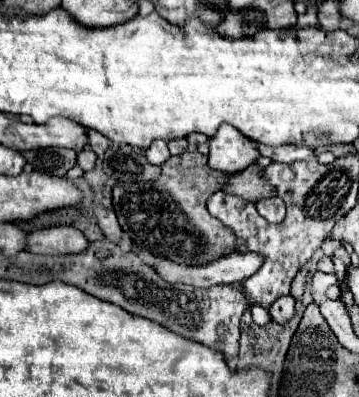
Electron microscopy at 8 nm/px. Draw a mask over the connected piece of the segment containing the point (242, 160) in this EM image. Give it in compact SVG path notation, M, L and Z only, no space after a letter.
M222 125L218 133L208 141L210 153L208 153L208 165L222 173L238 173L252 165L258 159L256 143L244 137L236 127Z

